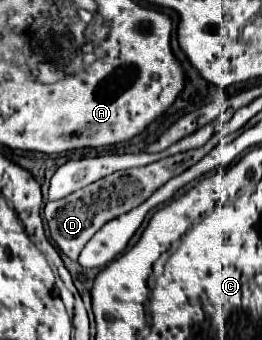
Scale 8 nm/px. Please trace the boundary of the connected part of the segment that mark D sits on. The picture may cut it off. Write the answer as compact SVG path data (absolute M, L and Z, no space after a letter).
M191 151L187 153L179 153L179 155L171 155L165 157L153 165L145 165L145 167L137 167L137 169L125 169L125 171L117 171L97 183L91 183L89 187L83 187L81 191L75 191L69 195L69 199L59 199L59 201L51 201L45 205L45 219L51 231L53 241L57 243L57 247L71 259L77 261L81 249L85 247L85 243L111 219L139 207L143 201L147 201L161 185L165 185L169 179L181 175L183 171L187 171L187 167L191 167Z

